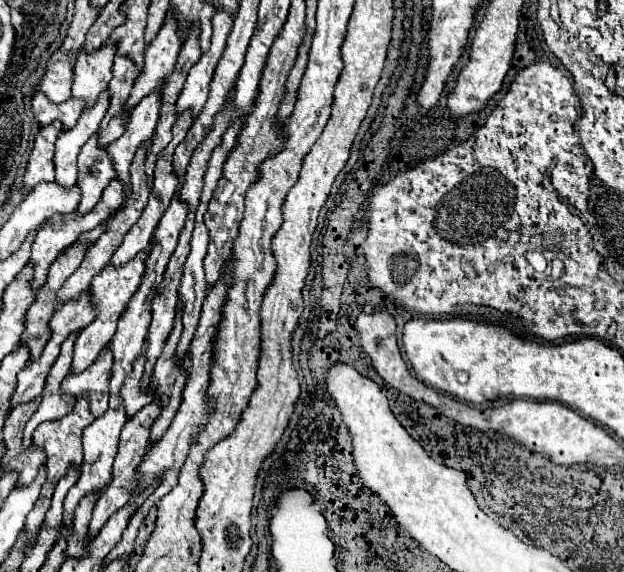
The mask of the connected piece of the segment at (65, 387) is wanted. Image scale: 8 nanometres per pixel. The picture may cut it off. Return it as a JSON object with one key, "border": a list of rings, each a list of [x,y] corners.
{"border":[[[99,355],[93,365],[89,365],[79,375],[69,375],[61,383],[61,395],[73,395],[75,399],[87,397],[89,409],[95,417],[105,413],[109,401],[109,355]]]}

